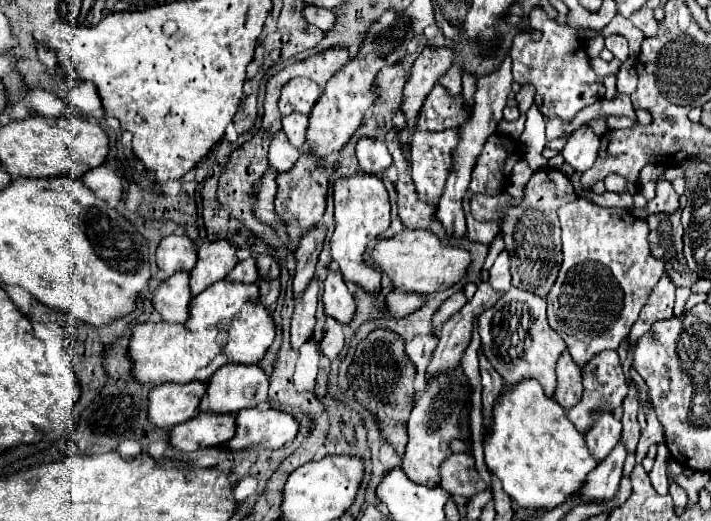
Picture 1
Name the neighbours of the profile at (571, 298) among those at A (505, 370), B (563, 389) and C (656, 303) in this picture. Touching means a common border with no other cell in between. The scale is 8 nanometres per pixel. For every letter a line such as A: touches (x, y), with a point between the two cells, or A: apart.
A: touches (552, 327)
B: touches (572, 359)
C: touches (644, 304)

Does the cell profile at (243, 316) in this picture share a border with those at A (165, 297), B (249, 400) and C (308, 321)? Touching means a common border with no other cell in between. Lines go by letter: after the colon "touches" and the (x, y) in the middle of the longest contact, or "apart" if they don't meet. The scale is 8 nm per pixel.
A: touches (179, 322)
B: touches (231, 363)
C: apart

